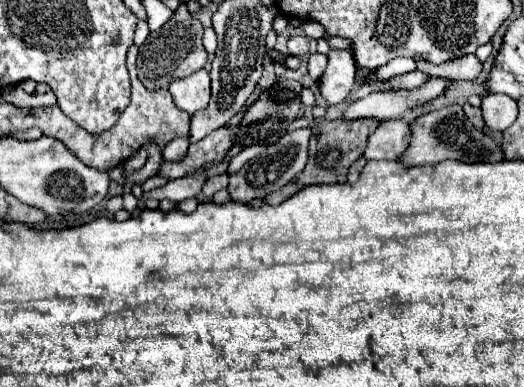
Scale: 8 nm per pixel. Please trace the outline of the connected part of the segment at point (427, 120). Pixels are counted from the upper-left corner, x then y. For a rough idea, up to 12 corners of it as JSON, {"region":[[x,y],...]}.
{"region":[[458,104],[410,124],[398,164],[498,162],[500,146]]}

